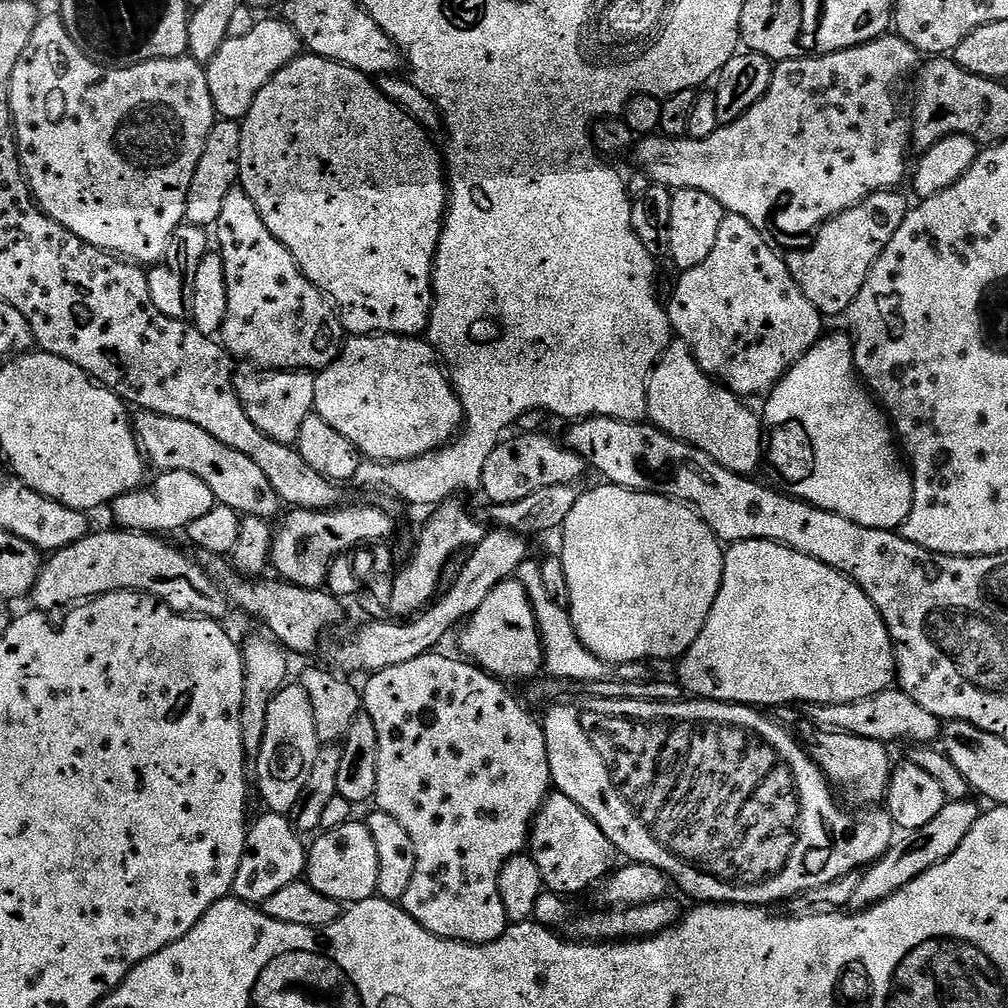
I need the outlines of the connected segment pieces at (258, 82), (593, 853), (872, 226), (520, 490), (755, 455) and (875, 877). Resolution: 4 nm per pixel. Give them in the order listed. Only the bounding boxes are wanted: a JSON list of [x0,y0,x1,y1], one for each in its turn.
[[206,18,301,121],[530,790,614,898],[787,191,910,316],[480,436,586,504],[648,342,762,476],[851,800,982,910]]

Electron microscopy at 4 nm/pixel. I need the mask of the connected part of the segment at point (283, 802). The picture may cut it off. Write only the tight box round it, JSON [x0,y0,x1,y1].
[254,683,321,814]

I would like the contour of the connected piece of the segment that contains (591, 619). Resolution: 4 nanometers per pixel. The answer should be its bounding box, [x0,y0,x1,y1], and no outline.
[562,482,725,666]

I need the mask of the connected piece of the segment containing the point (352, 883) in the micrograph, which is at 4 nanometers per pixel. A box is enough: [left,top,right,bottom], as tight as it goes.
[306,822,378,906]

